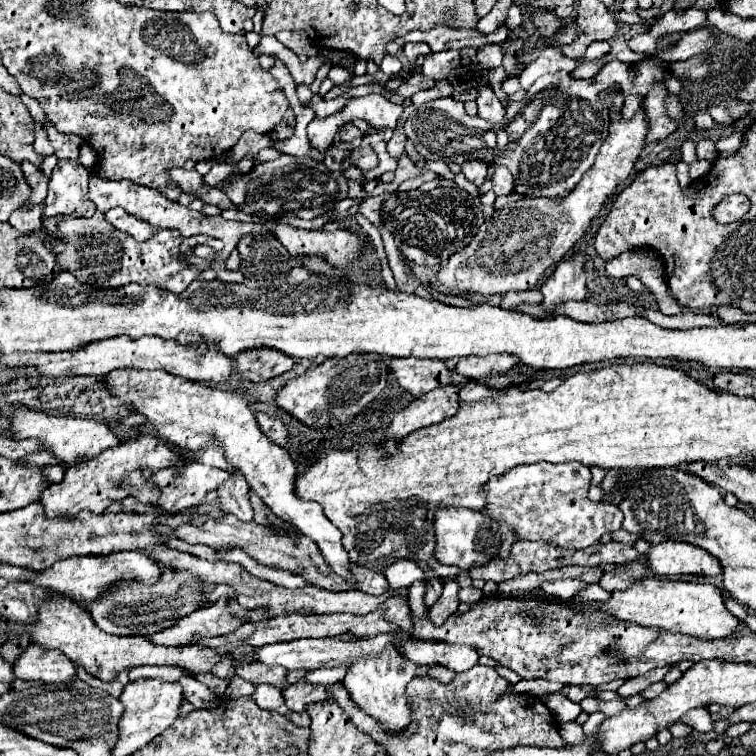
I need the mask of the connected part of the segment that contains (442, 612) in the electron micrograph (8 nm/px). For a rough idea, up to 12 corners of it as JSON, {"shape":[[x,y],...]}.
{"shape":[[447,581],[429,607],[433,625],[443,625],[457,611],[457,581]]}

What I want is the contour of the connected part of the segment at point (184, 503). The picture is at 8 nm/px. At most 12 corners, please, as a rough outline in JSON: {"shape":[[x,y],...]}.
{"shape":[[197,459],[159,469],[157,503],[177,513],[217,491],[231,471]]}

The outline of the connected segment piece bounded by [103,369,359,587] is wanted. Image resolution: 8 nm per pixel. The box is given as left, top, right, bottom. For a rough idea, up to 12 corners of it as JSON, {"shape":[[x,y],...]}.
{"shape":[[117,369],[113,395],[187,451],[223,447],[251,491],[351,587],[343,533],[245,395]]}

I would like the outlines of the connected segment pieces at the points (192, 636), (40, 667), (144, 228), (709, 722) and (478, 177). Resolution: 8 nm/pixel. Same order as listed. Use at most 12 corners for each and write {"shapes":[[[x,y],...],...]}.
{"shapes":[[[225,599],[147,635],[155,645],[191,645],[235,631],[243,621]],[[27,647],[13,665],[17,679],[71,683],[75,665],[59,651]],[[123,209],[105,213],[111,225],[137,241],[151,239],[159,227]],[[692,709],[679,719],[701,733],[712,731],[707,709]],[[481,161],[463,163],[463,175],[483,185],[487,177],[487,163]]]}

